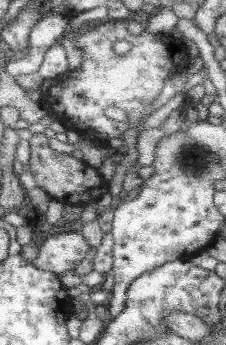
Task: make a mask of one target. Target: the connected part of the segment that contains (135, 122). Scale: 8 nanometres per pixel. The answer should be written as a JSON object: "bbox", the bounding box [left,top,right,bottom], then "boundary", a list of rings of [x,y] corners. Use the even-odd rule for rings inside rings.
{"bbox":[53,19,192,144],"boundary":[[[110,19],[103,25],[100,25],[98,27],[95,27],[90,32],[86,31],[83,34],[80,35],[71,35],[70,39],[73,41],[74,46],[76,46],[77,49],[82,54],[82,62],[81,66],[79,66],[76,69],[68,69],[68,71],[65,73],[65,75],[59,76],[56,80],[60,82],[61,87],[63,88],[62,94],[56,99],[55,108],[53,110],[53,114],[56,116],[56,118],[60,121],[63,121],[64,124],[69,128],[70,130],[75,131],[79,134],[80,138],[87,138],[92,139],[95,142],[101,142],[103,144],[107,144],[111,138],[122,138],[123,134],[127,132],[127,130],[138,130],[138,134],[144,133],[144,129],[141,128],[141,123],[145,120],[147,114],[149,113],[149,108],[152,106],[152,104],[161,97],[161,92],[165,89],[167,78],[169,78],[169,75],[171,73],[179,73],[181,71],[187,70],[191,68],[192,60],[189,58],[189,52],[188,51],[188,45],[184,43],[183,39],[181,40],[172,40],[171,36],[169,34],[161,33],[161,34],[153,34],[153,32],[149,32],[149,30],[144,30],[141,34],[138,36],[135,36],[135,34],[131,34],[129,30],[127,30],[127,22],[123,19]],[[124,40],[129,42],[132,45],[131,50],[127,52],[127,54],[119,56],[119,54],[115,54],[115,50],[113,50],[113,44],[115,42]],[[108,106],[116,106],[119,108],[122,108],[128,116],[128,119],[126,121],[116,121],[111,120],[106,114],[105,109]]]}

